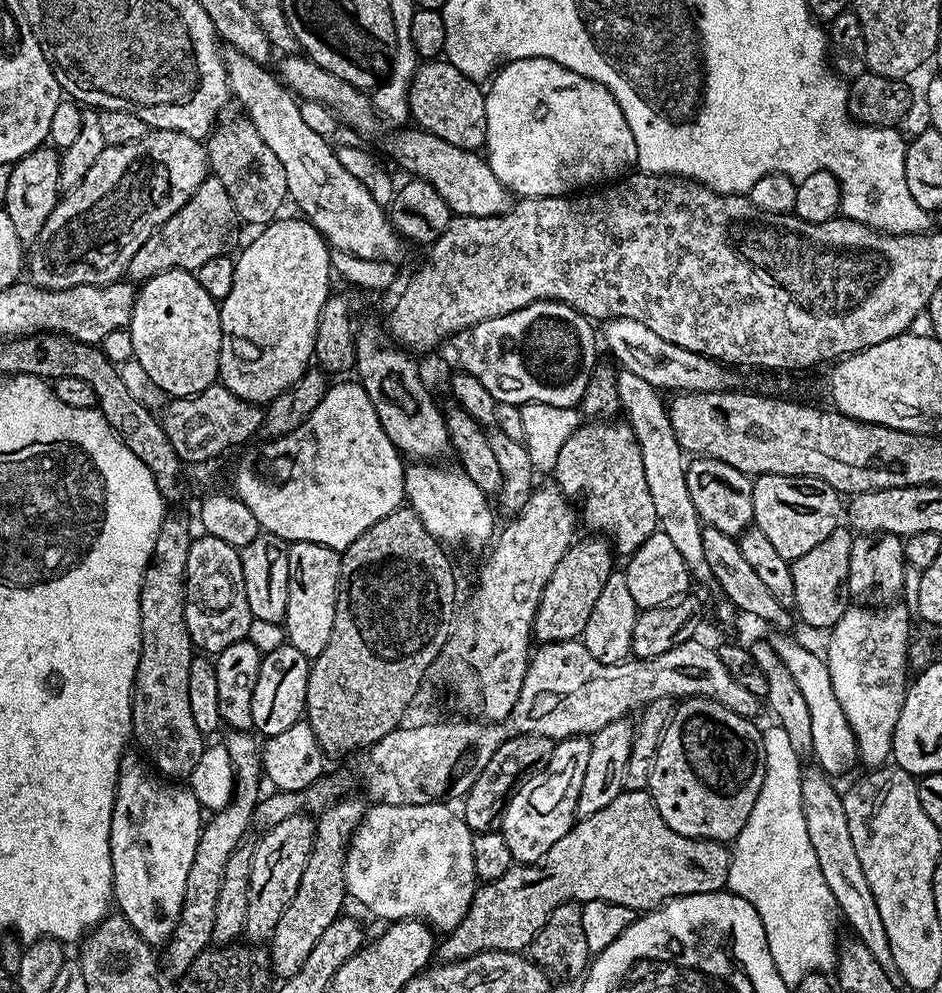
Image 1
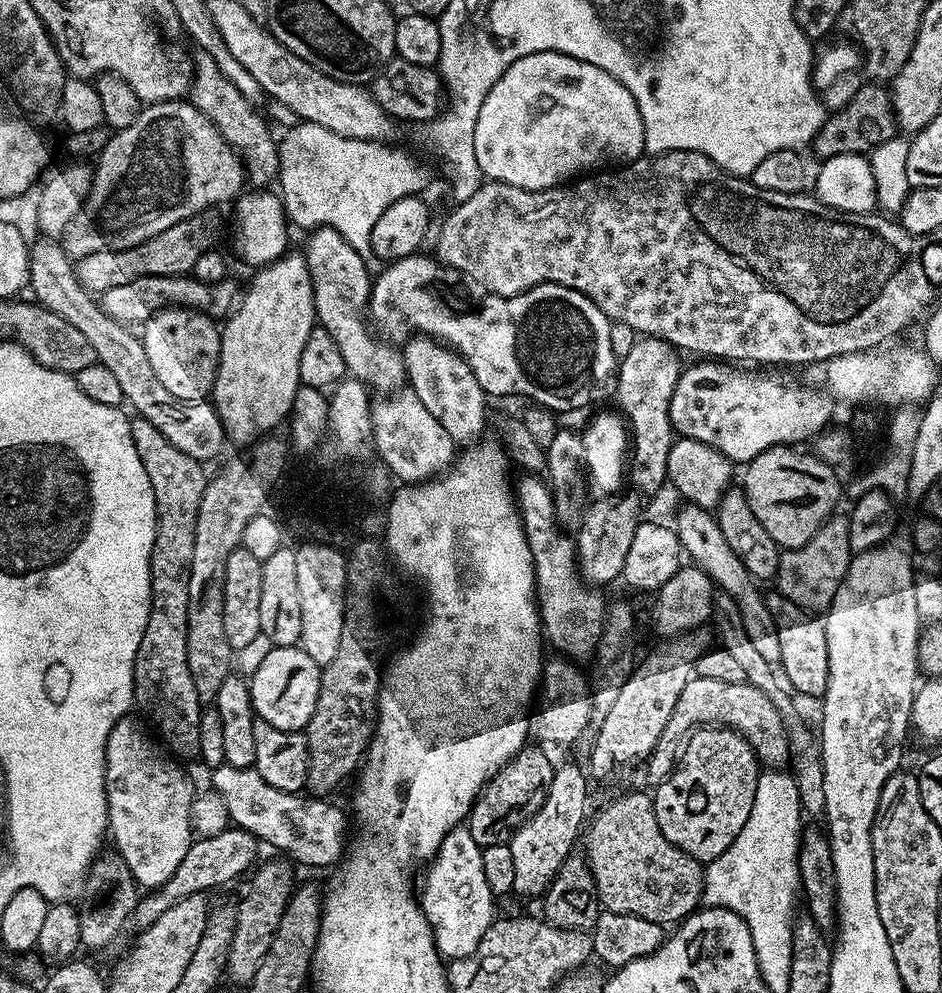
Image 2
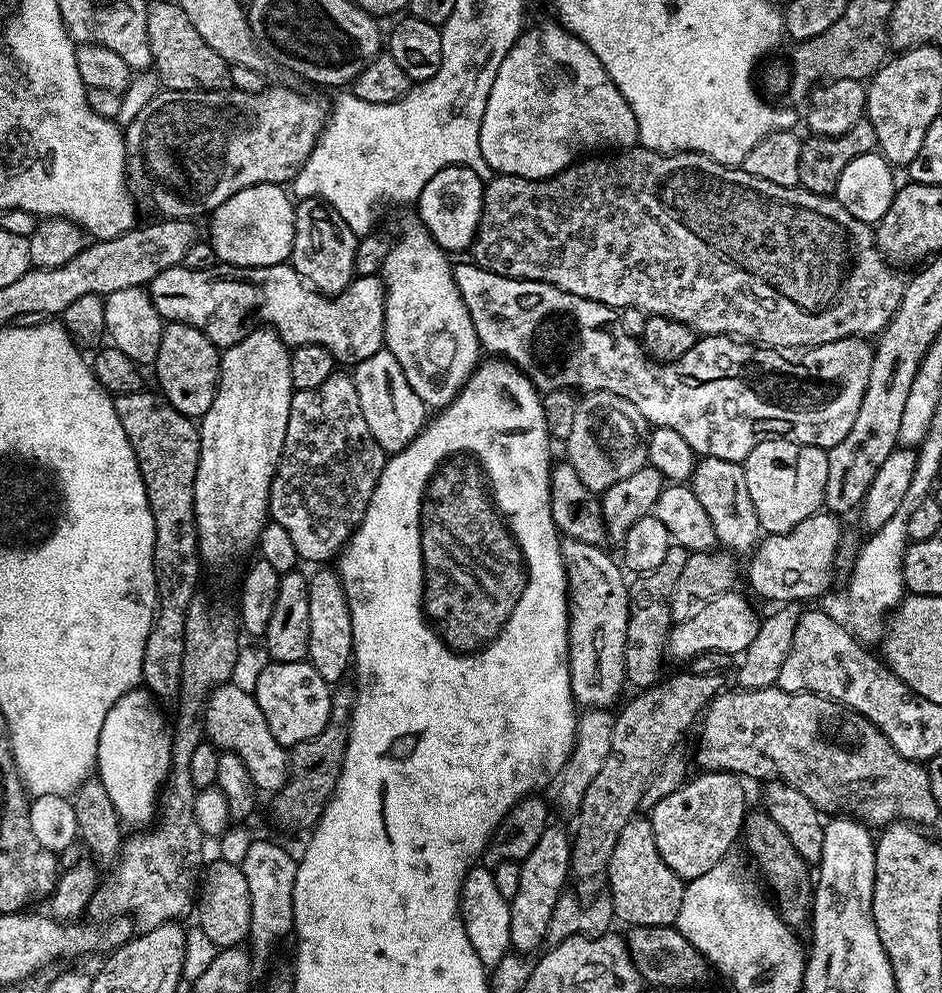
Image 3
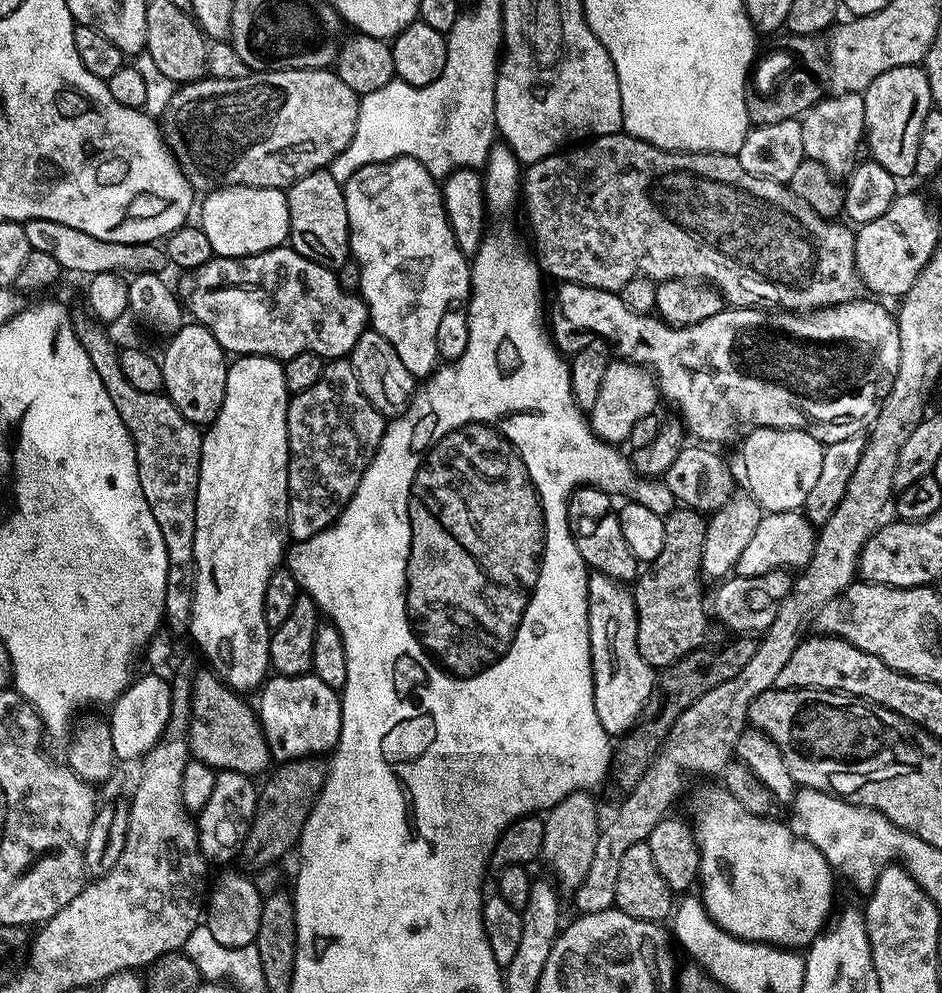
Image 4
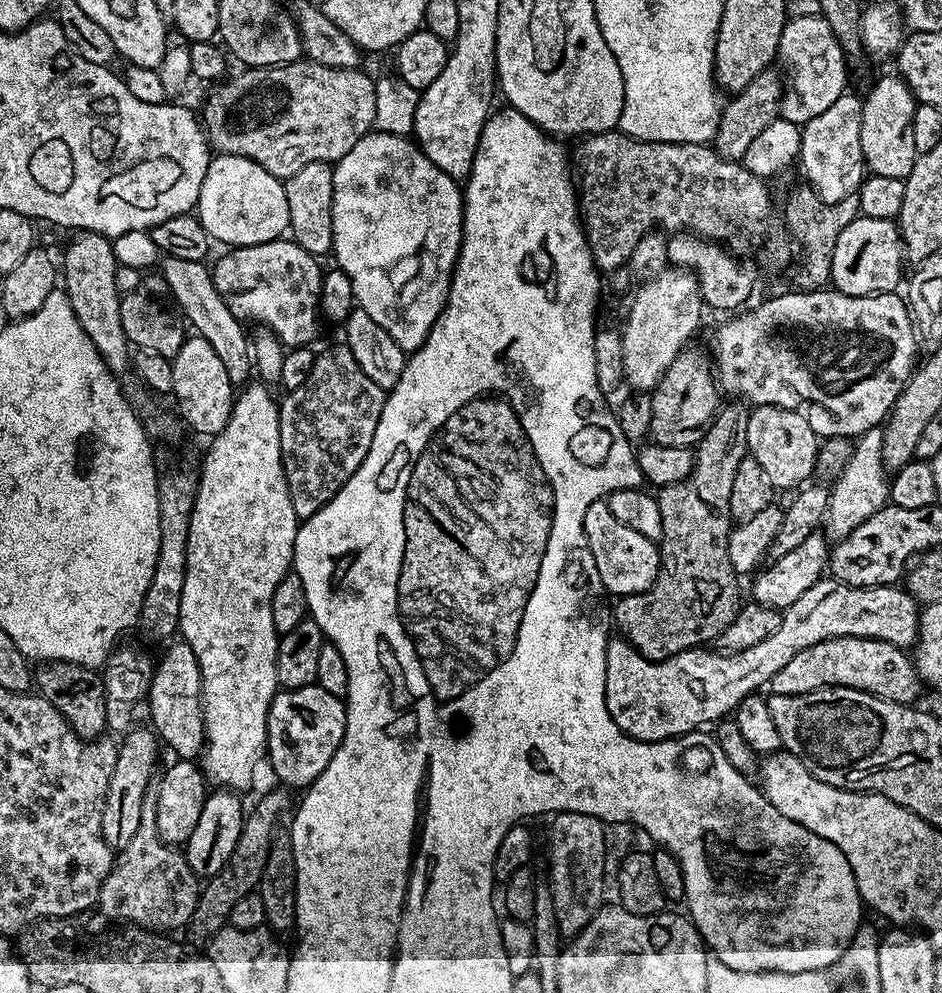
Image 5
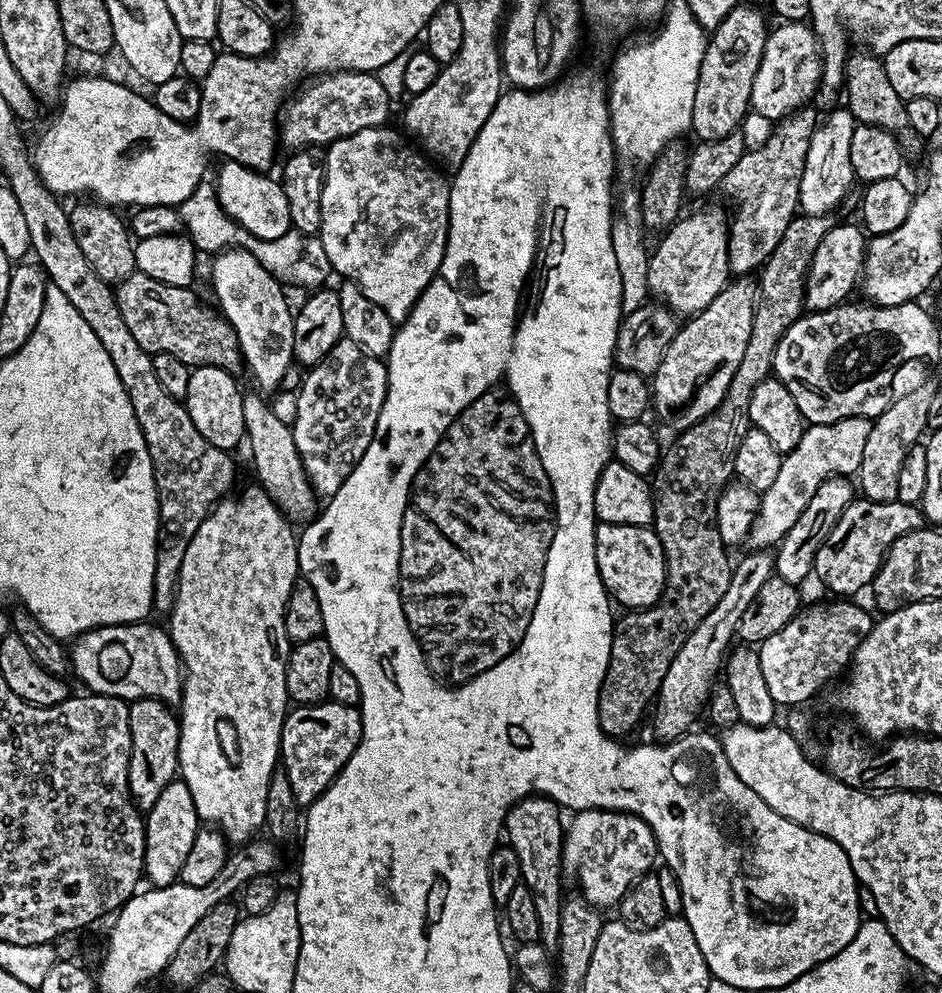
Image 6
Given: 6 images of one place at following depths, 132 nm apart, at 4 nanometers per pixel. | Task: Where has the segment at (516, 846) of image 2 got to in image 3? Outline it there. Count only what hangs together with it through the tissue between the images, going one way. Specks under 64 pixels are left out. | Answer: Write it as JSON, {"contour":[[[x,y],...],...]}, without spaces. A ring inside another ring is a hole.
{"contour":[[[549,826],[538,838],[538,846],[530,850],[530,854],[520,864],[522,878],[518,881],[518,894],[509,903],[510,910],[510,942],[517,953],[529,954],[540,943],[548,940],[550,918],[554,914],[554,906],[558,898],[565,895],[564,883],[570,880],[572,866],[572,841],[567,831],[556,826]]]}

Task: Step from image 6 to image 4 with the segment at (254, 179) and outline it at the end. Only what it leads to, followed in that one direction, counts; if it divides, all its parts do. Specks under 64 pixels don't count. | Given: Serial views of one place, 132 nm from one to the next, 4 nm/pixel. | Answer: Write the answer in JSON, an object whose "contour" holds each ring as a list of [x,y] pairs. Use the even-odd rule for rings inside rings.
{"contour":[[[230,184],[207,193],[203,200],[198,224],[215,255],[240,259],[274,250],[288,240],[290,210],[288,194],[283,188]]]}

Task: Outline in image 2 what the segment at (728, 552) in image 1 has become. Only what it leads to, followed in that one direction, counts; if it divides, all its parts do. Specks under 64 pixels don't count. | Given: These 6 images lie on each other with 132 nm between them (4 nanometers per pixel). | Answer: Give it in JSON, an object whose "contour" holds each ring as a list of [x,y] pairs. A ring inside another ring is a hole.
{"contour":[[[769,591],[764,597],[770,614],[774,614],[774,626],[778,626],[778,642],[782,654],[779,667],[782,676],[790,685],[793,693],[801,692],[804,696],[823,697],[828,686],[828,651],[826,650],[826,630],[823,619],[817,618],[813,613],[805,612],[794,602],[790,602],[779,591]]]}

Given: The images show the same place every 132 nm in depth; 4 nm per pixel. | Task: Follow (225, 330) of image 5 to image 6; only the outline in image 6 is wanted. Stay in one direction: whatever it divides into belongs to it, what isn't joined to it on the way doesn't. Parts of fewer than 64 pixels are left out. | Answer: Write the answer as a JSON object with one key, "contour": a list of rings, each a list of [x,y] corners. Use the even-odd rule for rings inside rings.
{"contour":[[[247,391],[243,398],[243,422],[247,444],[254,460],[257,483],[279,506],[280,512],[294,524],[311,519],[318,510],[318,497],[304,472],[300,455],[294,446],[291,425],[275,417],[269,401],[259,392]]]}

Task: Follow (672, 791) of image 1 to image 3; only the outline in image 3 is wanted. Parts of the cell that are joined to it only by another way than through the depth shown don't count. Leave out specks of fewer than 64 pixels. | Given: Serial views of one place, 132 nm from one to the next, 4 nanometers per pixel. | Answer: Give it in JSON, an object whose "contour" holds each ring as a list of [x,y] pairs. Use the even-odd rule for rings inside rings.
{"contour":[[[701,771],[700,776],[689,779],[681,784],[678,790],[674,790],[670,794],[666,794],[666,798],[662,798],[659,802],[651,805],[650,819],[652,821],[652,829],[654,830],[654,846],[658,846],[658,854],[662,854],[662,862],[666,862],[666,866],[670,866],[670,870],[674,870],[674,874],[678,874],[678,878],[685,882],[694,878],[702,878],[702,874],[706,874],[706,870],[714,870],[714,866],[718,866],[718,862],[725,859],[729,855],[728,852],[732,848],[732,843],[741,839],[744,830],[744,818],[746,815],[746,807],[744,808],[744,784],[745,781],[737,776],[734,772],[705,772]]]}

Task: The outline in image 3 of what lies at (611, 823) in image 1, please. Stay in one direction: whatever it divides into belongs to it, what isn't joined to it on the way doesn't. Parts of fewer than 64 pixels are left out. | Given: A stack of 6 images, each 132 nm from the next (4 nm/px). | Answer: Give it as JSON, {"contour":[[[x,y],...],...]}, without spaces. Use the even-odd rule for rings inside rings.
{"contour":[[[633,818],[626,827],[622,830],[622,834],[618,834],[618,842],[614,846],[612,856],[608,860],[606,869],[606,877],[608,876],[607,891],[612,897],[612,911],[617,921],[625,920],[625,925],[635,926],[638,928],[666,928],[675,925],[678,918],[678,910],[682,910],[682,894],[684,893],[685,881],[678,878],[678,874],[674,874],[674,870],[670,870],[670,866],[666,866],[666,862],[662,862],[662,854],[658,854],[658,846],[654,846],[654,830],[652,829],[651,819]]]}

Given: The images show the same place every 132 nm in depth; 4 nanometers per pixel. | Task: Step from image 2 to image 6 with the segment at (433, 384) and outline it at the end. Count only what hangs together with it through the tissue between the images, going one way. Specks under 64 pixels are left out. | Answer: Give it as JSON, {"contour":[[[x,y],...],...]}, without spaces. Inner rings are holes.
{"contour":[[[392,126],[367,128],[327,145],[324,157],[322,226],[318,235],[330,258],[330,266],[337,277],[344,276],[340,278],[357,284],[362,294],[374,306],[382,306],[394,322],[404,321],[426,286],[430,286],[448,241],[449,181],[423,151],[409,144]]]}

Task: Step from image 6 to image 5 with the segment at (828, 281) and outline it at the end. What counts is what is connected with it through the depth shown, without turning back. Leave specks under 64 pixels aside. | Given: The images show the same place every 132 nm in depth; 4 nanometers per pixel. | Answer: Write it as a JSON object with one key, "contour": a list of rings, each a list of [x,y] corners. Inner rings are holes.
{"contour":[[[857,215],[854,222],[850,222],[850,226],[846,226],[846,230],[842,230],[842,234],[838,234],[838,242],[834,246],[834,254],[832,255],[832,274],[830,284],[833,289],[847,296],[873,296],[875,292],[896,292],[900,284],[900,271],[906,265],[906,257],[904,255],[904,242],[900,239],[900,230],[896,220],[883,220],[882,218],[870,218],[869,216]]]}

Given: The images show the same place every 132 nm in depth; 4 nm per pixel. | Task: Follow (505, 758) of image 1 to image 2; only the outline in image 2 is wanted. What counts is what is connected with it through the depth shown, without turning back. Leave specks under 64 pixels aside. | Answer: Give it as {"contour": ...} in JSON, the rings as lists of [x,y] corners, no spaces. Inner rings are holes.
{"contour":[[[525,746],[501,772],[497,772],[472,806],[466,827],[470,838],[474,838],[481,850],[507,844],[516,831],[538,811],[542,802],[546,802],[546,794],[552,785],[556,768],[542,749],[532,747]]]}

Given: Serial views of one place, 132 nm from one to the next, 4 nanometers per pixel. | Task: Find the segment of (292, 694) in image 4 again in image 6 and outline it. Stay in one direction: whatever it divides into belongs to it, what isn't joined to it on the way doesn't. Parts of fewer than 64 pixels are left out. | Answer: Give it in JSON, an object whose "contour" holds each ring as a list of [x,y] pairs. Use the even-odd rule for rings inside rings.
{"contour":[[[325,702],[296,706],[284,718],[280,735],[279,763],[290,778],[290,790],[302,806],[313,804],[334,782],[334,778],[346,766],[350,754],[362,738],[362,718],[359,707],[351,708]]]}

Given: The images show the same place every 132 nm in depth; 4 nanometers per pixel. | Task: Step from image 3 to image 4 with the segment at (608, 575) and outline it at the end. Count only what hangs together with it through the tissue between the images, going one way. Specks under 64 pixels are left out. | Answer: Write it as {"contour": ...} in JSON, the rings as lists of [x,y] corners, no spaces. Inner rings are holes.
{"contour":[[[592,572],[588,577],[588,625],[590,626],[590,658],[592,659],[594,710],[598,714],[598,722],[602,722],[602,730],[606,730],[608,735],[613,738],[620,738],[623,737],[625,732],[631,732],[636,727],[638,721],[645,715],[644,707],[647,706],[648,699],[651,698],[652,692],[654,696],[658,688],[657,669],[651,668],[646,662],[646,658],[642,658],[642,654],[638,650],[638,618],[636,617],[636,597],[633,589],[623,580],[615,580],[602,572]]]}

